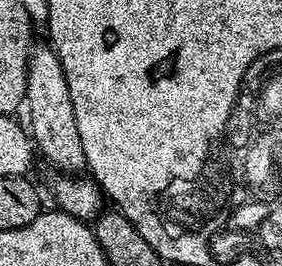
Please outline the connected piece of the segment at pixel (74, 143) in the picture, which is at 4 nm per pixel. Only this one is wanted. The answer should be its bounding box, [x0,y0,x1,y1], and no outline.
[24,44,86,175]

